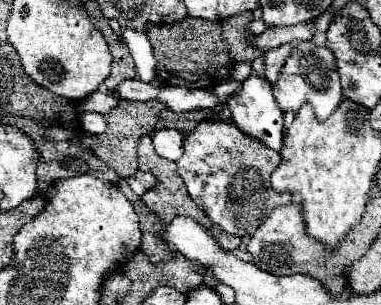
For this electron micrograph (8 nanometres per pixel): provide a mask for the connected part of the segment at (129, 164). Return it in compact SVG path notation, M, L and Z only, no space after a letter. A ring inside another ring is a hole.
M151 99L151 101L119 101L115 109L111 109L111 113L105 115L105 121L107 121L107 131L103 135L99 135L99 143L95 145L93 153L107 161L109 167L119 175L119 177L131 177L139 171L137 167L137 143L139 143L139 137L155 131L155 125L159 121L159 115L161 111L165 111L167 105L157 101L157 99Z

